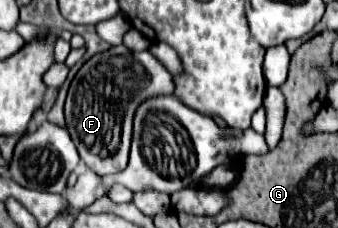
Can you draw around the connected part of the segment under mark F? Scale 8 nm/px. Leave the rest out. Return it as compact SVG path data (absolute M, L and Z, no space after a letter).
M123 44L109 48L107 52L95 54L89 58L81 70L77 72L75 80L69 86L67 100L65 100L65 122L71 140L75 142L81 160L95 172L95 174L115 174L127 166L129 160L129 144L133 132L133 116L139 102L147 98L155 98L159 94L173 94L173 78L167 68L151 54L151 52L133 52Z

